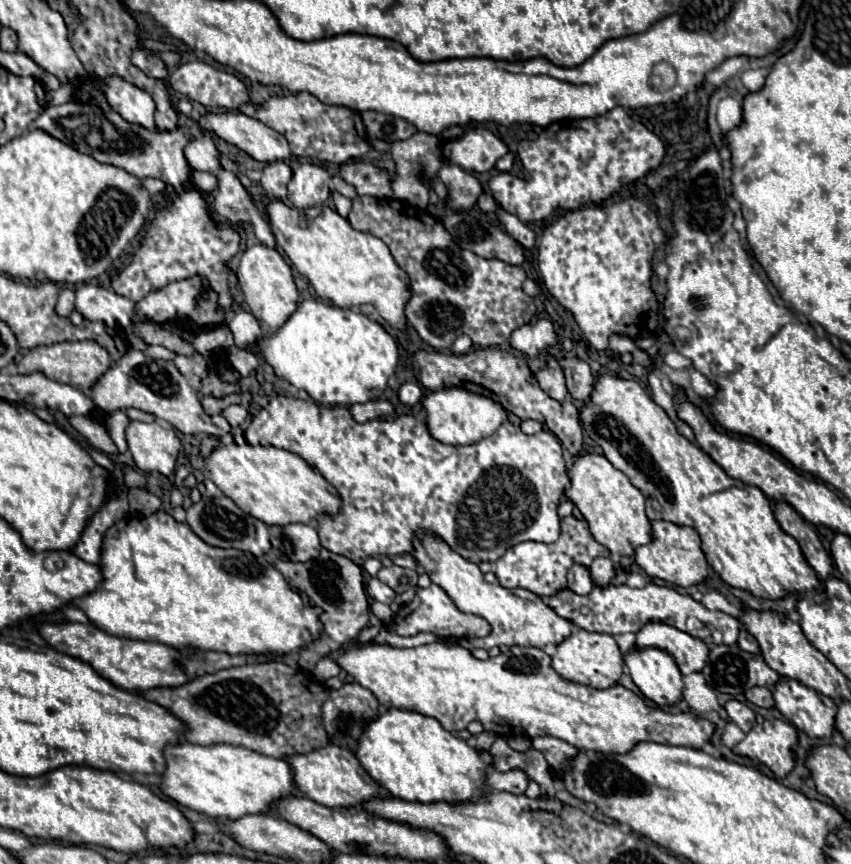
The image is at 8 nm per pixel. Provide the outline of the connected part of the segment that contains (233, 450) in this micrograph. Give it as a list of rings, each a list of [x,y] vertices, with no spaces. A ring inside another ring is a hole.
[[[231,433],[219,440],[220,446],[206,458],[208,468],[204,472],[246,514],[268,526],[284,526],[292,522],[310,524],[320,514],[334,516],[340,512],[342,502],[336,488],[300,456],[274,446],[238,446]]]

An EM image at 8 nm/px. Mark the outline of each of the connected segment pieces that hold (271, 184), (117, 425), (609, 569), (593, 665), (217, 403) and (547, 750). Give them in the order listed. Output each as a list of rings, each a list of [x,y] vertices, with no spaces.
[[[272,162],[264,168],[260,186],[268,194],[268,198],[286,200],[286,186],[288,186],[290,178],[292,178],[292,170],[286,162]]]
[[[112,412],[110,416],[108,416],[108,434],[110,434],[110,438],[112,438],[112,442],[116,444],[116,448],[124,454],[126,450],[128,450],[128,444],[126,444],[126,434],[124,434],[124,430],[126,430],[126,426],[130,424],[130,418],[126,416],[126,412]]]
[[[598,556],[598,558],[590,564],[592,578],[594,578],[594,582],[600,584],[600,586],[606,586],[606,584],[612,580],[616,568],[618,568],[618,564],[612,562],[610,558],[604,558],[604,556]]]
[[[574,630],[570,638],[566,638],[560,646],[558,652],[552,658],[552,668],[570,682],[576,684],[584,684],[596,690],[604,690],[614,686],[620,676],[622,676],[622,668],[624,668],[624,658],[622,652],[614,640],[614,636],[610,634],[594,634],[594,632],[586,632],[586,630]]]
[[[228,394],[226,398],[212,398],[212,396],[204,396],[201,398],[201,404],[204,406],[204,412],[214,416],[220,414],[224,408],[228,408],[230,404],[240,404],[240,396],[238,394]]]
[[[554,736],[534,738],[532,740],[532,746],[546,756],[548,764],[554,770],[568,770],[570,768],[570,760],[574,760],[578,756],[578,752],[580,752],[572,744],[568,744],[564,740],[558,740]]]

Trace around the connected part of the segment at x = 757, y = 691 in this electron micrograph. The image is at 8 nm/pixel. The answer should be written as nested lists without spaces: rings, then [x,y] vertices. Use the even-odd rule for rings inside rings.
[[[750,688],[746,690],[746,698],[748,702],[762,706],[762,708],[774,708],[774,700],[772,700],[772,690],[770,688]]]

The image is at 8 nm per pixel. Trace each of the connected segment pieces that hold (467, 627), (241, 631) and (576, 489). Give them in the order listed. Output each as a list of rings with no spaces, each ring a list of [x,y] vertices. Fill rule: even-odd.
[[[436,584],[430,588],[418,588],[416,596],[410,604],[400,608],[400,612],[394,618],[394,632],[400,636],[414,636],[418,632],[432,632],[436,636],[450,636],[450,638],[480,638],[490,634],[490,624],[474,614],[460,612],[456,604],[450,600],[450,596]]]
[[[160,510],[158,514],[152,514],[148,518],[126,518],[126,520],[120,520],[116,522],[104,536],[104,546],[102,546],[102,584],[96,592],[80,598],[80,600],[74,600],[74,604],[78,608],[82,608],[86,612],[86,616],[96,624],[100,626],[104,632],[108,634],[114,634],[114,636],[124,636],[124,638],[130,638],[130,640],[148,640],[148,642],[160,642],[160,644],[168,644],[168,646],[174,646],[174,648],[192,648],[192,650],[216,650],[216,652],[226,652],[226,654],[244,654],[244,656],[286,656],[286,654],[292,654],[292,652],[298,652],[302,648],[306,648],[308,644],[312,644],[314,638],[322,636],[324,630],[322,630],[322,624],[320,624],[320,614],[322,614],[322,608],[316,608],[316,604],[312,604],[308,600],[308,596],[304,596],[302,600],[302,594],[298,590],[294,590],[286,580],[284,576],[270,564],[266,562],[266,558],[256,558],[254,554],[250,552],[242,552],[242,550],[234,550],[234,548],[216,548],[216,546],[210,546],[206,544],[204,540],[200,540],[190,528],[186,522],[176,522],[168,512]]]
[[[584,454],[578,456],[568,472],[570,488],[566,490],[568,500],[582,512],[590,524],[590,532],[596,542],[606,546],[610,552],[620,556],[634,556],[634,550],[642,544],[652,542],[652,526],[644,512],[644,496],[632,486],[628,476],[616,470],[604,456]]]

